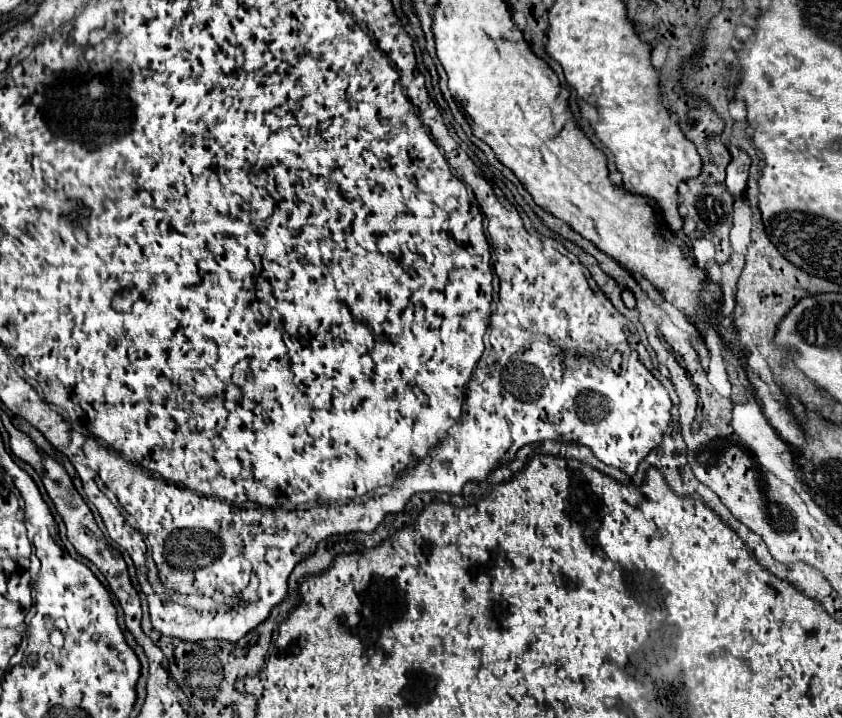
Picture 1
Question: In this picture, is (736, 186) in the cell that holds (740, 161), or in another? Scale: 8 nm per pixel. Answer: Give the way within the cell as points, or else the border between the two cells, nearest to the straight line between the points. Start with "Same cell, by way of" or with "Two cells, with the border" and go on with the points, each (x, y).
Same cell, by way of (732, 174)

